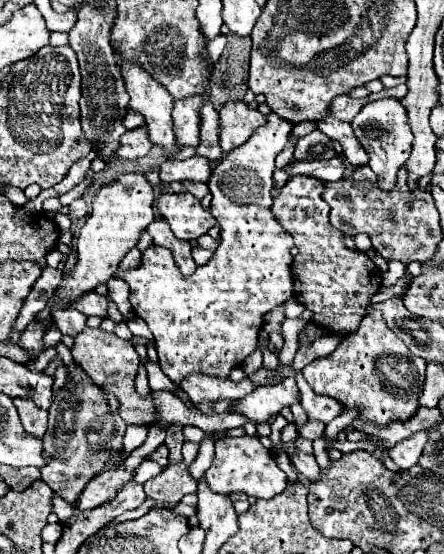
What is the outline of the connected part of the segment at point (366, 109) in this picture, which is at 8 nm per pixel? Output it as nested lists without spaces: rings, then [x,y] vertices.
[[[395,98],[369,102],[351,120],[351,126],[353,126],[355,138],[361,142],[361,146],[367,150],[367,154],[371,158],[369,166],[379,178],[379,188],[383,188],[383,192],[389,192],[397,182],[399,168],[407,162],[407,156],[411,152],[413,134],[407,124],[407,110],[403,108],[401,100],[395,100]]]

